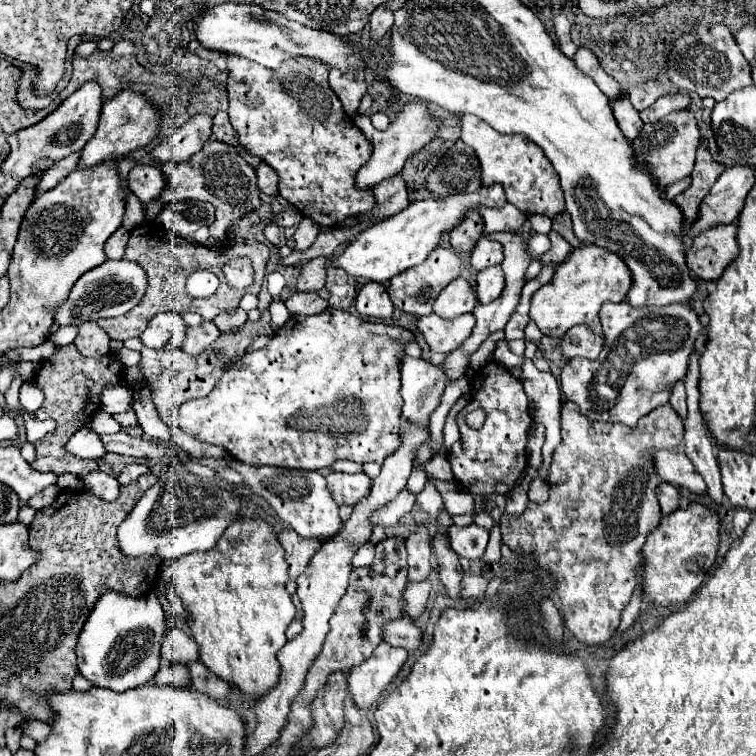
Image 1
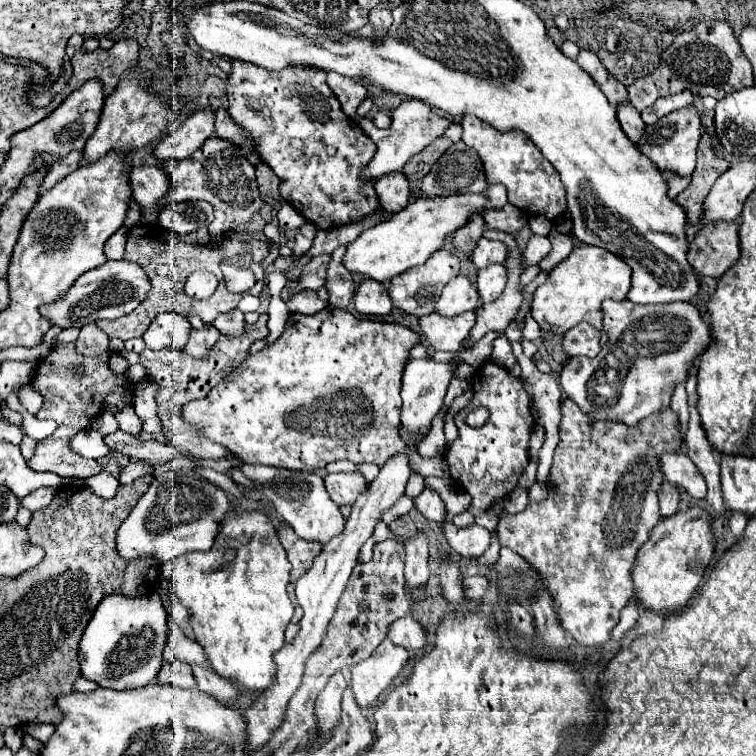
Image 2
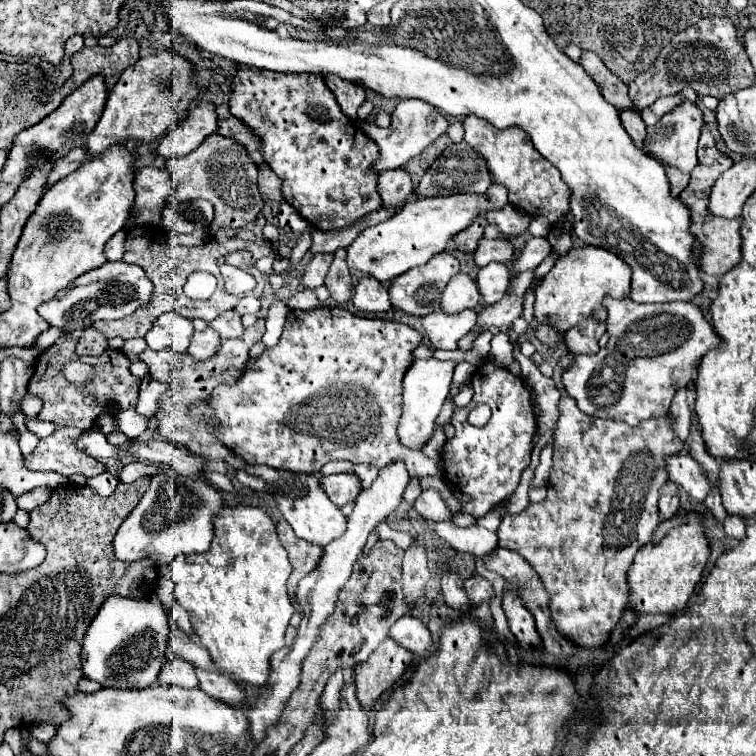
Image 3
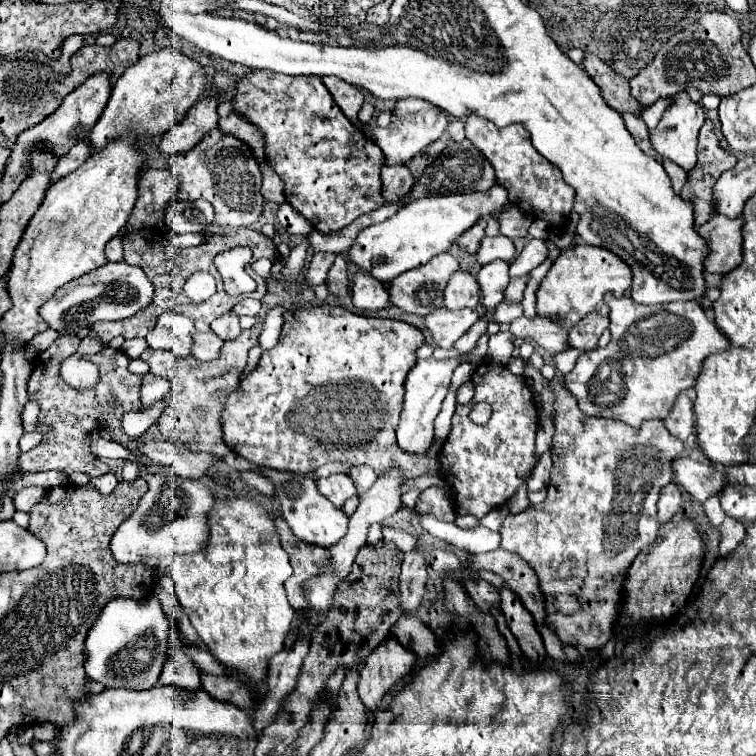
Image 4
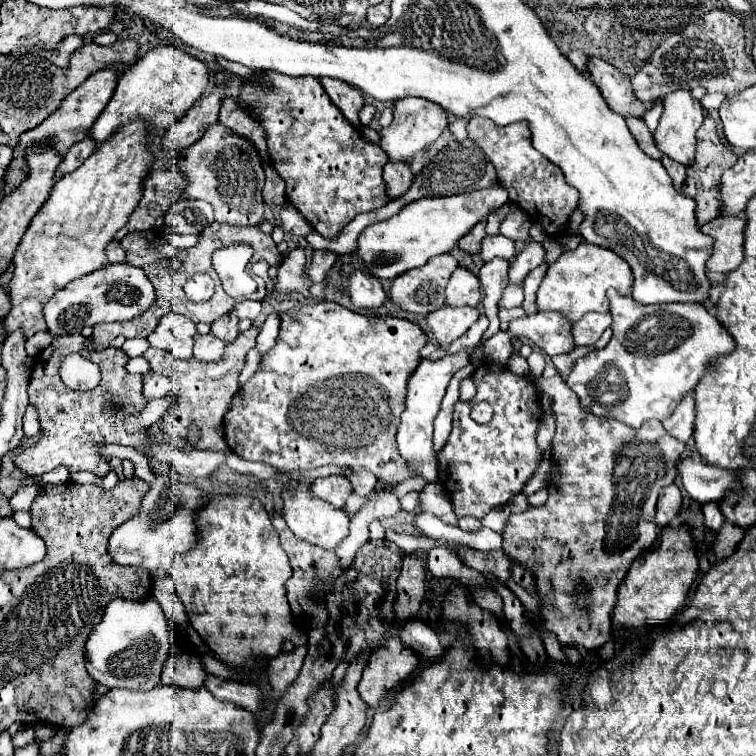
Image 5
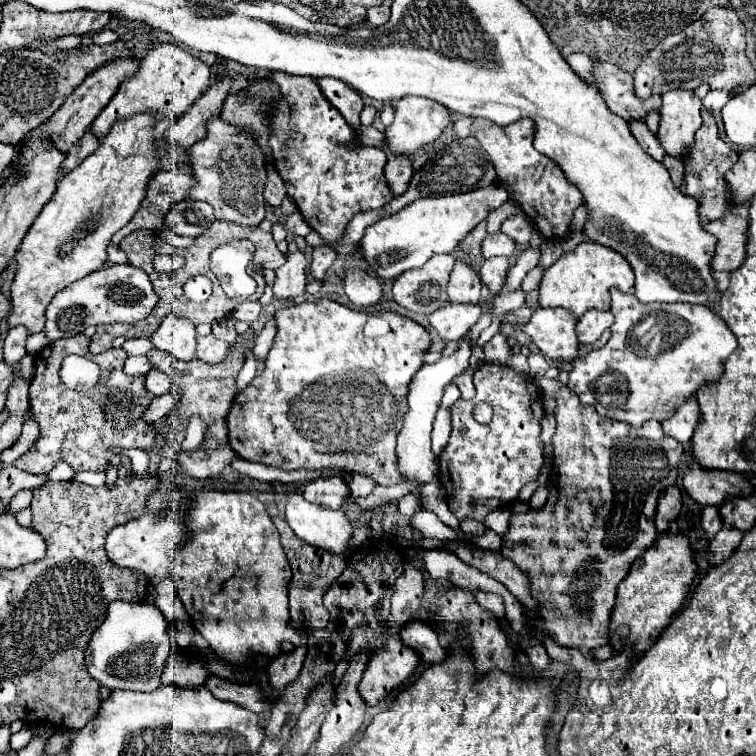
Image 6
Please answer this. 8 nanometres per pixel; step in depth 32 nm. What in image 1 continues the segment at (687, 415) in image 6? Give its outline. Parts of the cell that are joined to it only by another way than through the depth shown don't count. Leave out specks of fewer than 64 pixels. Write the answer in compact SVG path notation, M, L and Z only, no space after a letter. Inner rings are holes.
M680 380L672 386L670 406L680 414L680 418L686 418L686 392L684 392L684 382Z

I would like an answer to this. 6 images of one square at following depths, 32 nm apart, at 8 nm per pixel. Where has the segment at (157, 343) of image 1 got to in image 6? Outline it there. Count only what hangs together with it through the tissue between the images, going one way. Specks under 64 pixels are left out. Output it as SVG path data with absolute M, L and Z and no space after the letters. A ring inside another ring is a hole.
M176 314L164 316L158 330L150 336L150 342L158 350L170 352L178 360L192 360L196 348L196 328L190 320Z

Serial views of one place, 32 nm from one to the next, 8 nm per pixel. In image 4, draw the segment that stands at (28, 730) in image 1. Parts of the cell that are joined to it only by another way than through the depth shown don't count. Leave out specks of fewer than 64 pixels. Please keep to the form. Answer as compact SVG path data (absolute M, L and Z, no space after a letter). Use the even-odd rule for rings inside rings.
M36 724L34 728L32 728L32 732L34 732L34 738L36 740L54 740L56 738L56 734L58 734L58 728L54 726L54 724Z

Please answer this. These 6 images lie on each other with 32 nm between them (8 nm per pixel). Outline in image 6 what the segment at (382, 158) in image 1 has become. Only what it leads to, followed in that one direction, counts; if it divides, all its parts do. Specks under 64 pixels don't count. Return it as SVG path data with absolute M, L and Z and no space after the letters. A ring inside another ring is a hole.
M420 96L400 98L394 108L396 108L394 122L388 128L384 128L384 142L394 156L412 158L416 154L416 150L420 150L422 146L436 140L442 134L442 130L450 124L450 114L448 114L448 110L444 110L444 106L440 106L438 102L420 98Z

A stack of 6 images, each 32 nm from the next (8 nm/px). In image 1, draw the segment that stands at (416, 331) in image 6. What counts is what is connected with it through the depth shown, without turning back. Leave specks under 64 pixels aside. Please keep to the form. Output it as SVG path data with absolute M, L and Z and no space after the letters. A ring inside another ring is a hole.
M328 308L322 314L314 314L314 316L290 316L288 322L272 336L272 340L260 348L260 350L250 350L246 352L236 366L228 368L224 372L224 378L220 378L220 382L216 384L216 388L212 390L212 394L208 398L202 400L188 400L184 402L184 406L180 406L178 410L178 424L184 432L192 434L194 438L200 438L202 442L208 444L216 444L222 446L230 456L234 456L234 460L240 460L244 464L250 466L280 466L280 468L304 468L304 470L322 470L332 466L336 460L354 460L354 462L378 462L382 464L384 458L388 454L392 454L392 450L396 450L396 446L400 446L400 410L402 410L402 396L400 396L400 356L402 346L398 344L398 340L414 340L414 334L400 328L400 326L386 326L382 322L366 322L360 320L358 316L354 316L350 312L342 312L342 310L334 310ZM442 454L434 456L432 460L428 460L424 464L424 470L426 470L428 476L434 476L434 478L444 480L444 482L454 482L454 474L452 474L452 468L448 464L448 458L442 456Z

